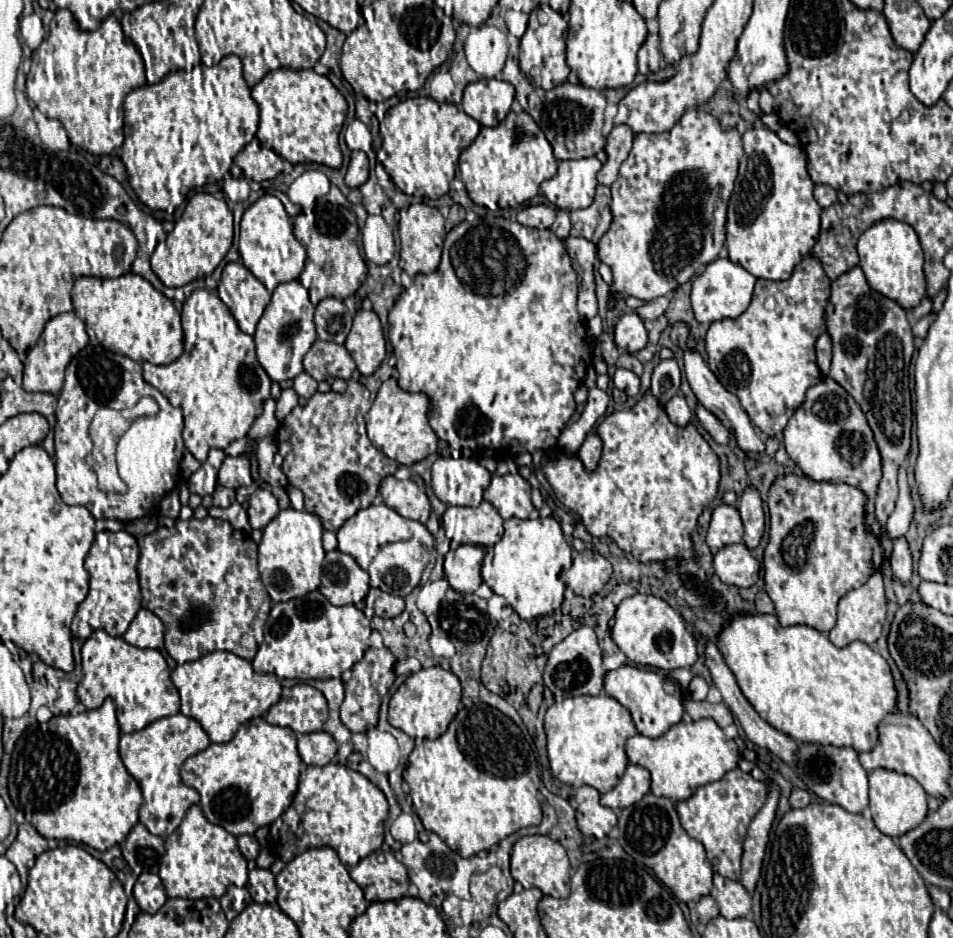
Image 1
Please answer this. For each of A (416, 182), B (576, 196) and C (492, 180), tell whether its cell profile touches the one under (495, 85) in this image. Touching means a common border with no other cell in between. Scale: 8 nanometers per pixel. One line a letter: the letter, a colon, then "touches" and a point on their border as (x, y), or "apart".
A: touches (472, 117)
B: apart
C: touches (498, 123)

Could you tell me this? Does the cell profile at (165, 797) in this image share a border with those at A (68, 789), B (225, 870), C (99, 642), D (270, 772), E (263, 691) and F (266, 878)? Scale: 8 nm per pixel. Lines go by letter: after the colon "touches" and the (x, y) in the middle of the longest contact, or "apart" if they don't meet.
A: touches (130, 776)
B: touches (182, 820)
C: touches (150, 723)
D: touches (182, 779)
E: touches (199, 723)
F: apart

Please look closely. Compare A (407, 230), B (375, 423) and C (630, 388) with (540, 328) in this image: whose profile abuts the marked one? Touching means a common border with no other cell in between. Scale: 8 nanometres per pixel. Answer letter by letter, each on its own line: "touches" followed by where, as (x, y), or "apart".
A: touches (439, 260)
B: touches (429, 403)
C: apart

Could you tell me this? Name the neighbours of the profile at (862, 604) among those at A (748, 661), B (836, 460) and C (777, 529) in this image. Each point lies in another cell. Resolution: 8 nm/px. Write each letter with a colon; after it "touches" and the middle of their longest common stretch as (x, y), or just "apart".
A: touches (848, 644)
B: apart
C: touches (846, 594)

